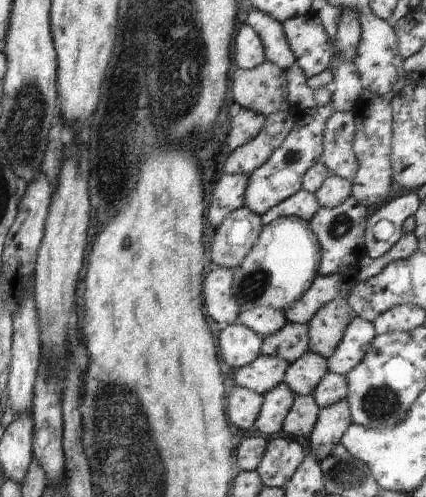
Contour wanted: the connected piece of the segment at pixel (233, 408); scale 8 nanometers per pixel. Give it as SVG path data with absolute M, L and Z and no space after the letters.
M233 387L227 399L227 415L233 425L239 429L254 429L255 421L259 416L263 404L263 397L248 388Z

